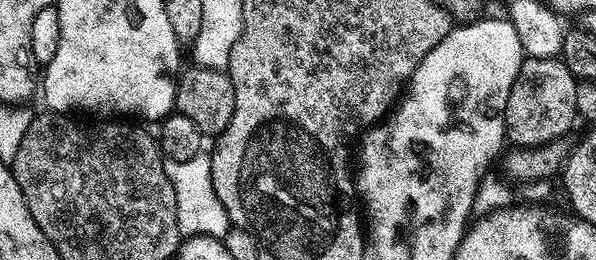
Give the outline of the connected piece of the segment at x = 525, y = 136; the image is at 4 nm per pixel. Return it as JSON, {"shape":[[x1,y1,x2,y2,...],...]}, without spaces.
{"shape":[[526,56,520,70,516,74,516,82,512,82,512,94,508,94,506,107,506,139,511,145,520,148,541,148,546,144,561,141,561,136,579,119,576,110,576,90,579,81,568,70,561,58,538,58]]}

